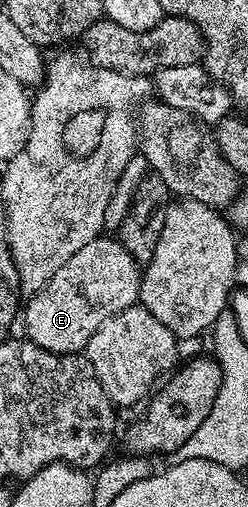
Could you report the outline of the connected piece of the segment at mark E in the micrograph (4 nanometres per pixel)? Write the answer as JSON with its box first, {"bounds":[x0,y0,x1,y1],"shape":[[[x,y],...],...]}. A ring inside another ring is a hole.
{"bounds":[24,236,141,354],"shape":[[[98,236],[91,244],[83,244],[83,248],[47,280],[44,288],[24,303],[24,337],[47,352],[81,354],[103,320],[138,301],[141,276],[139,263],[123,248],[121,241],[113,236]]]}

